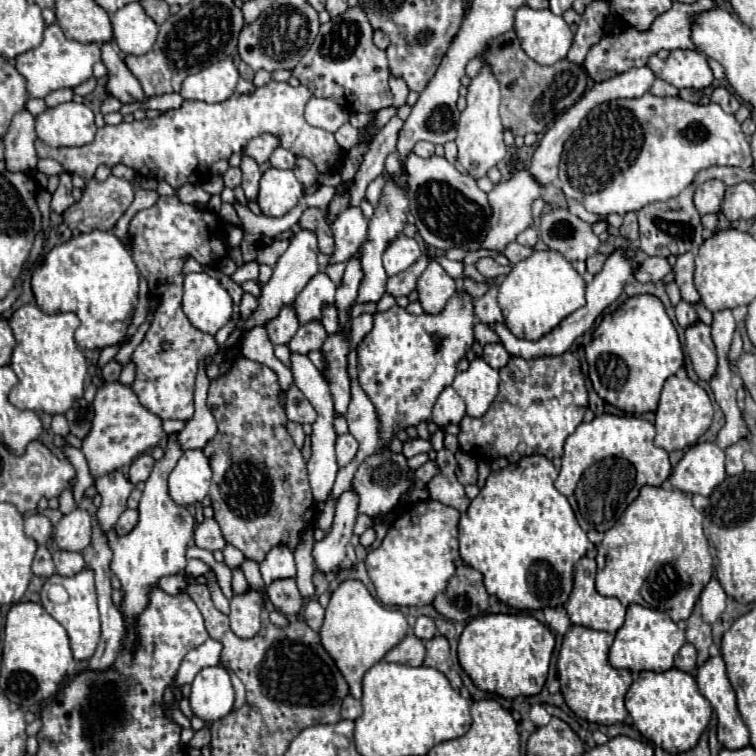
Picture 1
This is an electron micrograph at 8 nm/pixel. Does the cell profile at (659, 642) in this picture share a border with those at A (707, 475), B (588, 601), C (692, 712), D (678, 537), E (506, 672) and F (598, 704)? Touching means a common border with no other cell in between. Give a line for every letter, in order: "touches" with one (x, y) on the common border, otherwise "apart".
A: apart
B: touches (623, 622)
C: touches (654, 670)
D: touches (656, 608)
E: apart
F: touches (611, 664)

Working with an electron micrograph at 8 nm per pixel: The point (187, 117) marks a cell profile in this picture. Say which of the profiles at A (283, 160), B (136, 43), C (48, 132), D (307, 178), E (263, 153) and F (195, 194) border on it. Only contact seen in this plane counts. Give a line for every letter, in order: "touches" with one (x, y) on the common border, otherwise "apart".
A: touches (289, 150)
B: apart
C: touches (68, 146)
D: touches (308, 159)
E: touches (263, 134)
F: touches (190, 184)

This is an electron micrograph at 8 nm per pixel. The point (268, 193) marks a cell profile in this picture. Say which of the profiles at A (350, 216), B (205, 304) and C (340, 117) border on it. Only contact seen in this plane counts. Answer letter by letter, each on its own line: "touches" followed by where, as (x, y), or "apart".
A: apart
B: apart
C: apart

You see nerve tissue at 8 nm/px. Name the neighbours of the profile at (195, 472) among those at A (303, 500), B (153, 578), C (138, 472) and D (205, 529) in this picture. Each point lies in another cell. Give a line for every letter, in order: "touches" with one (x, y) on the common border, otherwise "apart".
A: touches (210, 468)
B: touches (167, 485)
C: apart
D: apart

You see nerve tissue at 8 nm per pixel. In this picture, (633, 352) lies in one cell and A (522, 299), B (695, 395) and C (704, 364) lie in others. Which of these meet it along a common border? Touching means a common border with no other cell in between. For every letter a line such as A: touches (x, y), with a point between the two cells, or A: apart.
A: apart
B: touches (661, 390)
C: touches (684, 349)

